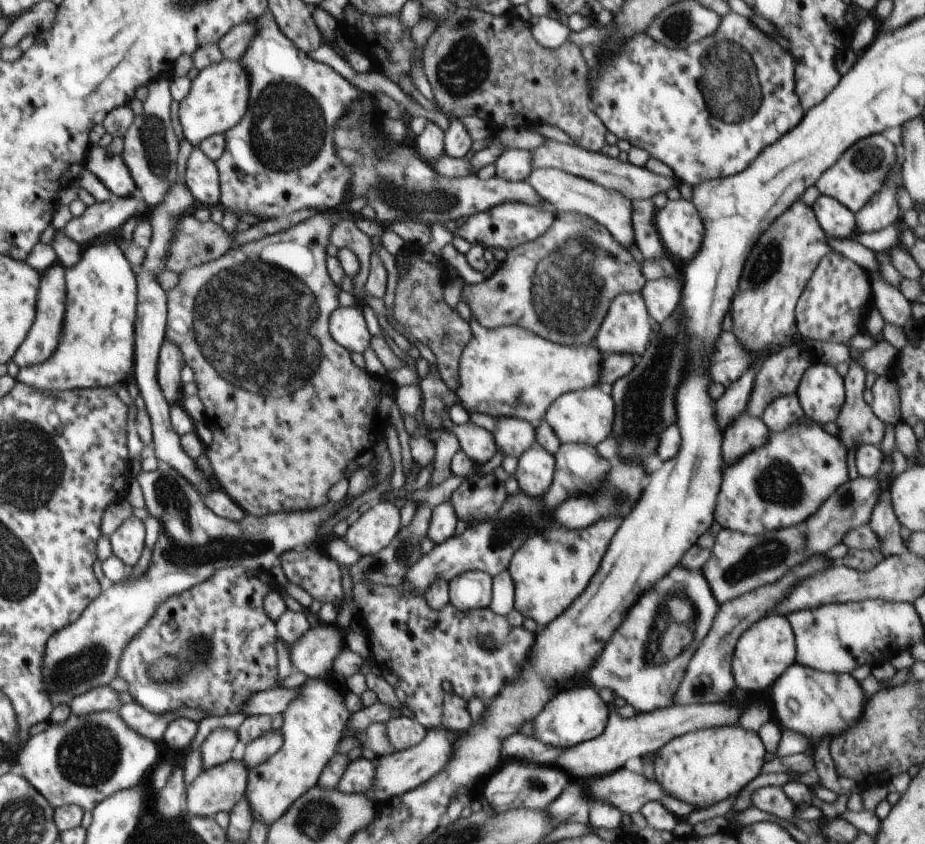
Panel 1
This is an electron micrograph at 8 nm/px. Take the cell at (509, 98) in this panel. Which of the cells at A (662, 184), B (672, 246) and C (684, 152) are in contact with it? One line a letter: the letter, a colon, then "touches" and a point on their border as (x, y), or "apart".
A: touches (586, 149)
B: apart
C: touches (591, 103)

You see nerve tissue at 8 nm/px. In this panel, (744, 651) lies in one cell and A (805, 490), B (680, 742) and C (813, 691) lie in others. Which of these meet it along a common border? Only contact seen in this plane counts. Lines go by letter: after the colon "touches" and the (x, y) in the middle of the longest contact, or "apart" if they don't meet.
A: apart
B: apart
C: touches (781, 674)

